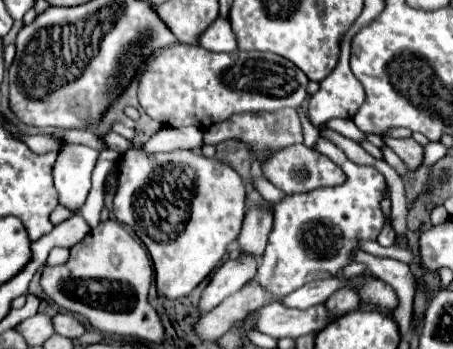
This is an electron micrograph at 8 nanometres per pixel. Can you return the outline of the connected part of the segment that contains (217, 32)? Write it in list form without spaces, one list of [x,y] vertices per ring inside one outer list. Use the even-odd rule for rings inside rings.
[[[218,16],[200,36],[198,44],[210,52],[234,52],[236,50],[236,38],[230,28],[230,22],[222,16]]]

